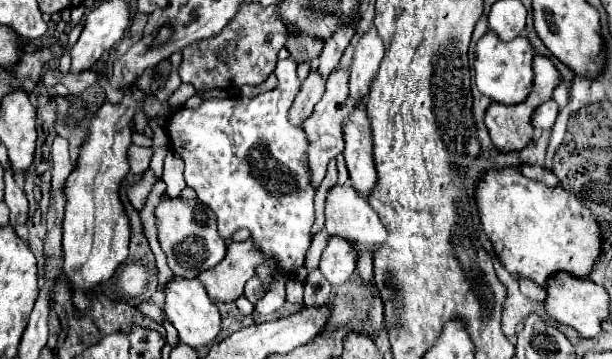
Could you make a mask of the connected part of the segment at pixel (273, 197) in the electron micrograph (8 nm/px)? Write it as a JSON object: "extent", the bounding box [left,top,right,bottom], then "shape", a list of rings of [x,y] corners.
{"extent":[164,59,314,273],"shape":[[[282,59],[276,65],[278,87],[274,91],[248,99],[244,95],[226,99],[206,99],[198,109],[180,109],[168,119],[166,131],[172,141],[172,151],[164,159],[164,183],[170,197],[178,197],[188,185],[196,191],[198,199],[206,203],[218,217],[218,231],[222,239],[230,239],[238,227],[252,233],[252,241],[266,257],[276,261],[284,273],[294,273],[304,265],[306,251],[310,247],[310,229],[314,225],[314,189],[310,187],[310,173],[306,167],[306,147],[302,127],[294,127],[288,121],[288,109],[300,89],[296,77],[296,61]]]}

